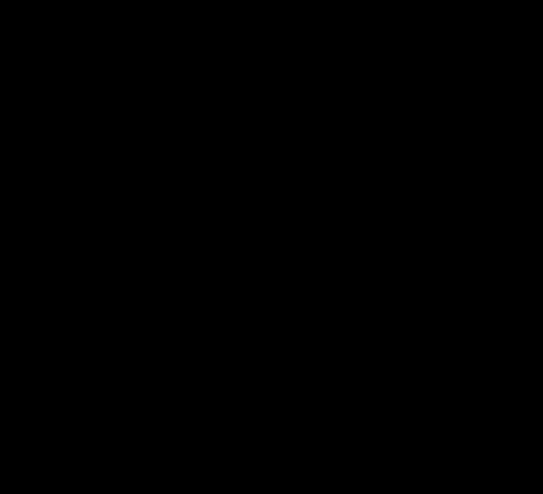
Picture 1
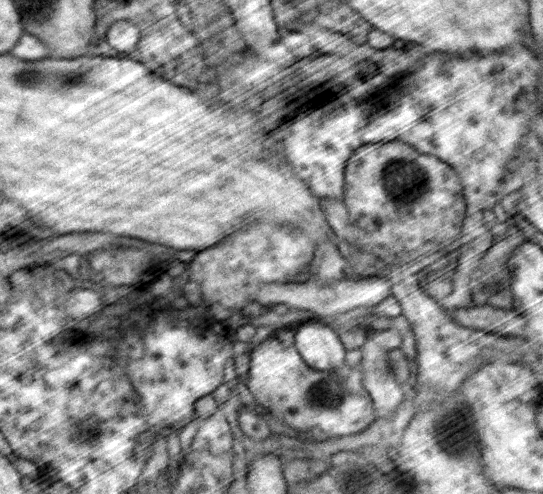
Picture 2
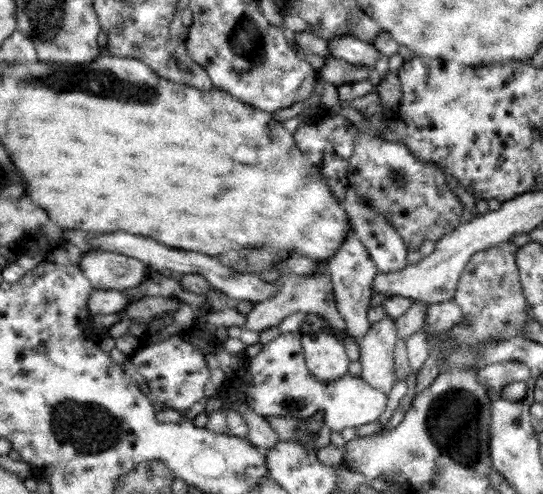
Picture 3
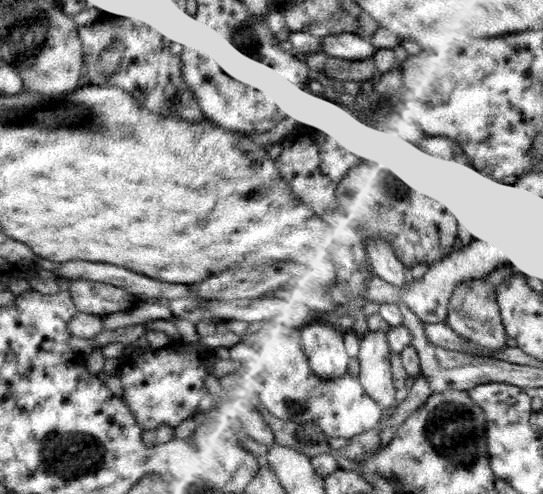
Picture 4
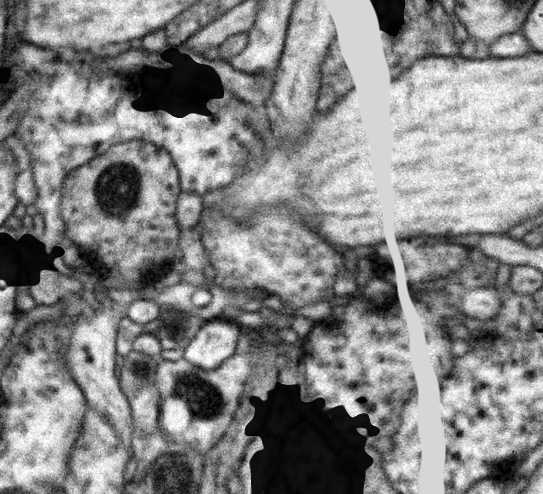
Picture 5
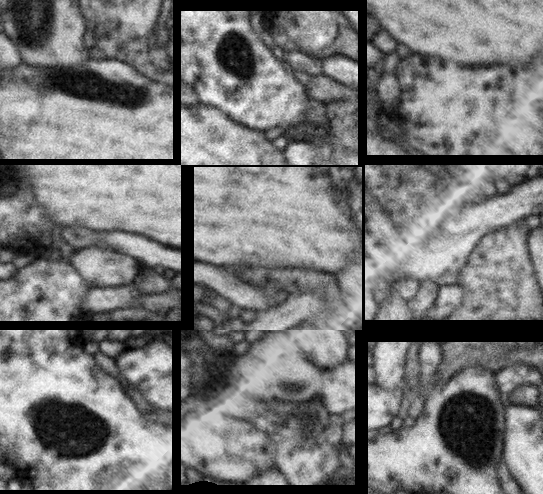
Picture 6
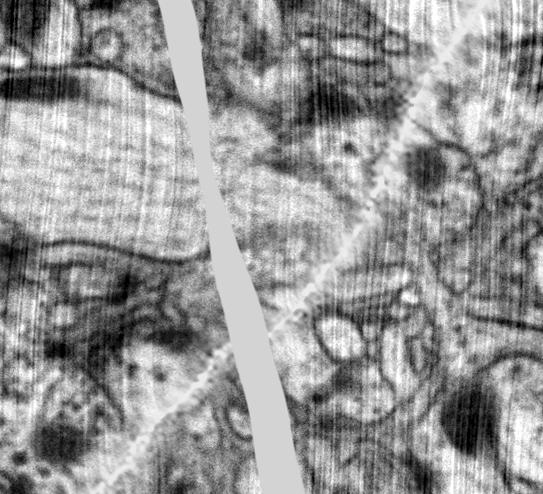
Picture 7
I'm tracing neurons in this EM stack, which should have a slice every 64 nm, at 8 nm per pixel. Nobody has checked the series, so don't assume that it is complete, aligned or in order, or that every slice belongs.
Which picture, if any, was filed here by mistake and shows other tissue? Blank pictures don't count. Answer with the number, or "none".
none

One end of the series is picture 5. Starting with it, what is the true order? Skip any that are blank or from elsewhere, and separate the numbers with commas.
5, 2, 7, 4, 3, 6

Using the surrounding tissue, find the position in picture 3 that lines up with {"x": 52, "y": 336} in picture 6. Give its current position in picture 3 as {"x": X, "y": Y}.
{"x": 68, "y": 334}

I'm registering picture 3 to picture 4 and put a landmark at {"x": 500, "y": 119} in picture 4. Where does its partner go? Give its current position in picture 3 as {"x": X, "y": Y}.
{"x": 487, "y": 143}

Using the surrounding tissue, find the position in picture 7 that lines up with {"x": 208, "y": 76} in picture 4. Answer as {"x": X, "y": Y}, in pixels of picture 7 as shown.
{"x": 229, "y": 59}

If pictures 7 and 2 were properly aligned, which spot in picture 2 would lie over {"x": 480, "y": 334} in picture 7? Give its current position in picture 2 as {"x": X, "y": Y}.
{"x": 464, "y": 344}

